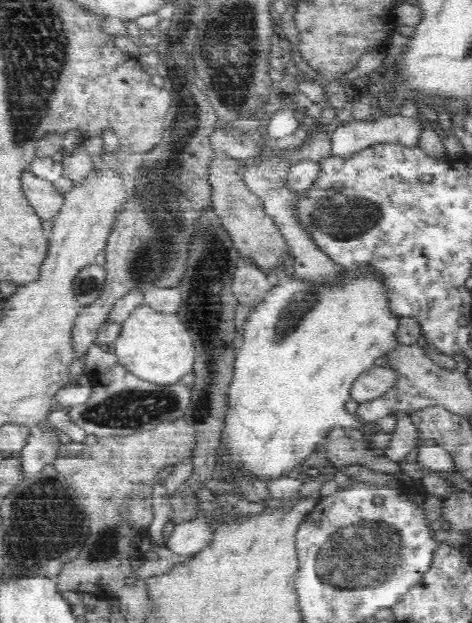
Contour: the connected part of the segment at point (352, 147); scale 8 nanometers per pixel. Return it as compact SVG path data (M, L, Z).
M403 115L380 117L373 121L347 121L331 127L332 155L348 158L372 144L398 142L416 147L421 134L421 123L417 118Z

